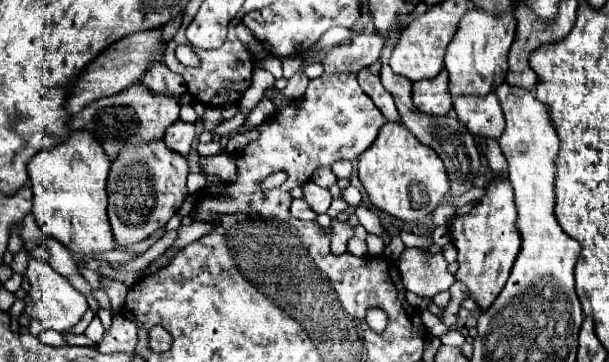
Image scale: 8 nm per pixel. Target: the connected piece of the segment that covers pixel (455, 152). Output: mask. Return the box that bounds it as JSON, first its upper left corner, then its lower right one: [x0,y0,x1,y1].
[380,35,480,197]

